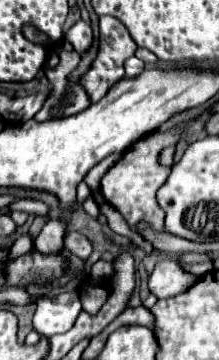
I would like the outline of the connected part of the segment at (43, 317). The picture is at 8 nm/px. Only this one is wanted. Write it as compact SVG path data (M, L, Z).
M62 292L52 298L40 298L34 312L34 330L46 338L64 334L72 328L82 304L78 292Z

